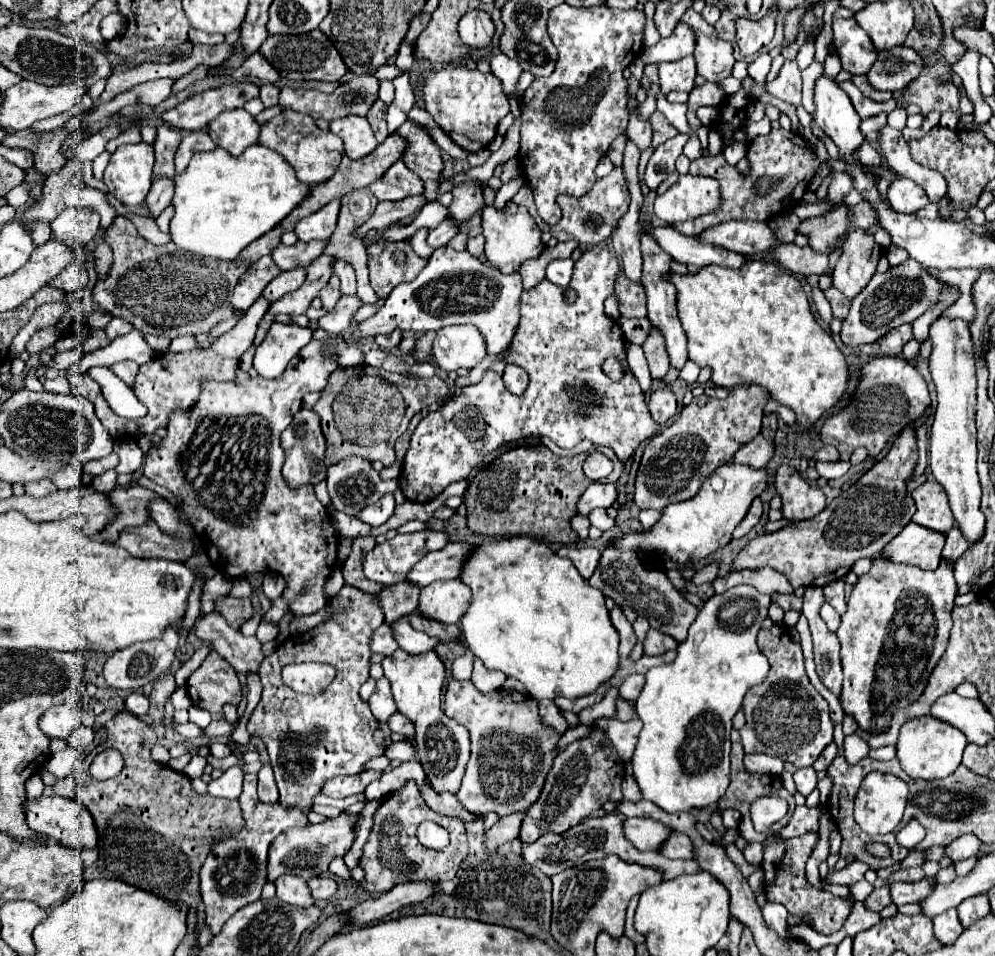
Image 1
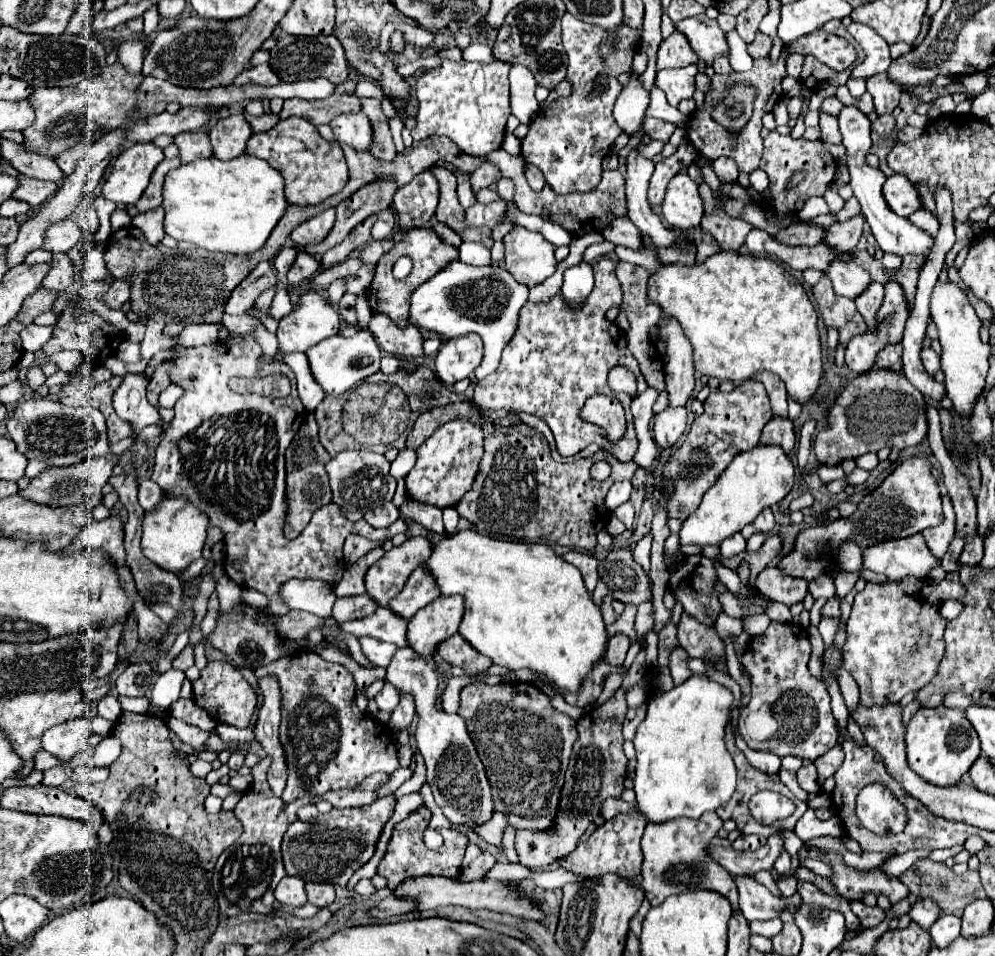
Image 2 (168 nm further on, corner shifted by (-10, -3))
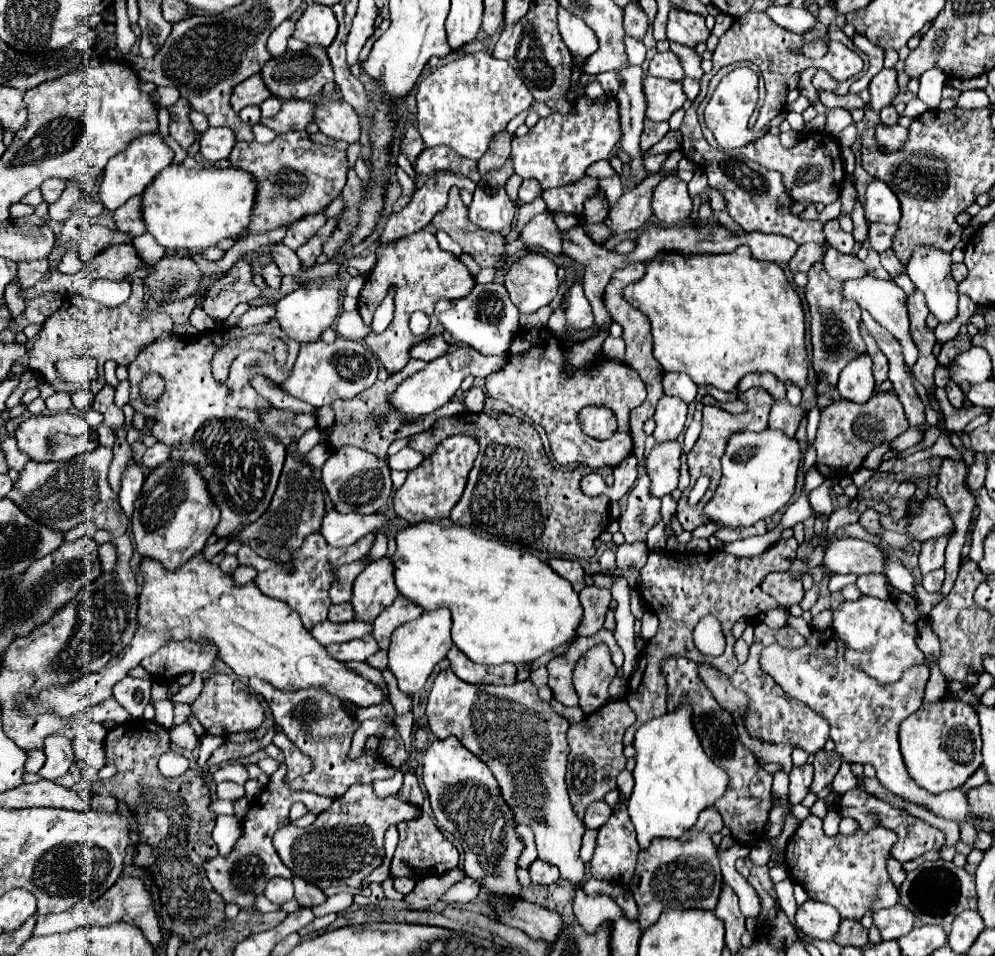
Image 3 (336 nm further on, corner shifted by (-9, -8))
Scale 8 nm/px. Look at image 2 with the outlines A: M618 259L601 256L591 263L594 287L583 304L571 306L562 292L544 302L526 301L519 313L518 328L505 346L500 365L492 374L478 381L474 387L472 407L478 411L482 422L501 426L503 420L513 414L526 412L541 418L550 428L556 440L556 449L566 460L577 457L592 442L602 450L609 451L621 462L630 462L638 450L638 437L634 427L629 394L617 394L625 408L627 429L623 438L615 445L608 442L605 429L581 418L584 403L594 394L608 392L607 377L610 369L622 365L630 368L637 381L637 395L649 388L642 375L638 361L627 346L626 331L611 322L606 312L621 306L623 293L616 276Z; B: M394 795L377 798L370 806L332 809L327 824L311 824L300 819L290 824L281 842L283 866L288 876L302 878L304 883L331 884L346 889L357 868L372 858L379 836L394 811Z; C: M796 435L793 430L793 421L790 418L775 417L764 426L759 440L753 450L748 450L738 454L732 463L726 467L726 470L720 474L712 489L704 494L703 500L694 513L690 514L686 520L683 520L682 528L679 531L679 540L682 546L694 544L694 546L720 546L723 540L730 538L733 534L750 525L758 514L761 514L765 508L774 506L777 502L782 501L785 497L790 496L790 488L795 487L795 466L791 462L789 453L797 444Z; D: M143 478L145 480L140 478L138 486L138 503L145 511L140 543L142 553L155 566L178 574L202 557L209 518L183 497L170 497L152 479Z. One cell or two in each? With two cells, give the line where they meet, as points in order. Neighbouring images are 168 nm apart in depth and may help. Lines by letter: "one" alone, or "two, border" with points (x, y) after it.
A: one
B: one
C: two, border (759, 445), (775, 444), (788, 453)
D: two, border (166, 494), (160, 504), (153, 509), (145, 511)

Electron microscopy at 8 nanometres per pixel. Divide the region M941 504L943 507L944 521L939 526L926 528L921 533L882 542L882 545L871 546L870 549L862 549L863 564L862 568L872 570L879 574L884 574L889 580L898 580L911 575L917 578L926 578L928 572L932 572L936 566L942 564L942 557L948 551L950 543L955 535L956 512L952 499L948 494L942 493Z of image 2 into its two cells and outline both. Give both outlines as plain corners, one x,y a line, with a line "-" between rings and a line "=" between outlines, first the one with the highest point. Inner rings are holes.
942,493
941,504
943,507
944,521
941,522
939,526
926,528
921,532
930,551
935,554
935,557
940,559
946,554
950,547
950,543
956,536
956,512
954,510
954,505
952,504
952,499
948,497
948,494
=
922,533
882,542
882,545
862,549
862,568
884,574
889,580
898,580
911,575
926,578
942,559
930,551

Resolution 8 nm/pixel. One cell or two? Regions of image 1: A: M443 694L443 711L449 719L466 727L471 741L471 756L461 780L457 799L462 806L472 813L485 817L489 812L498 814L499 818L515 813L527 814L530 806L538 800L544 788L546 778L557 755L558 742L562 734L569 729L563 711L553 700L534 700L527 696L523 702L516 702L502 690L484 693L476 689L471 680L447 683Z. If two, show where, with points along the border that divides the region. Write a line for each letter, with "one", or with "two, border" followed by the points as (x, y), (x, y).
A: two, border (539, 702), (538, 713), (540, 719), (550, 728), (561, 734)

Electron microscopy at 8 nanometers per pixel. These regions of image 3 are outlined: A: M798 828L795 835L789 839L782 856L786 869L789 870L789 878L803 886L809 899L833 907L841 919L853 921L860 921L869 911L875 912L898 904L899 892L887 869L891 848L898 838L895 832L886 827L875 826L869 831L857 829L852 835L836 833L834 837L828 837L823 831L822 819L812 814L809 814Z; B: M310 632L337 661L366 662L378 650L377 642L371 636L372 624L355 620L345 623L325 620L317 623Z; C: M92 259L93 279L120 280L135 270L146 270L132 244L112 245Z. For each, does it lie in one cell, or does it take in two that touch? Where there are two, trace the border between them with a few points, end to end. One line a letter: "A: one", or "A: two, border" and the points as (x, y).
A: one
B: two, border (370, 635), (352, 638), (344, 642), (329, 643), (325, 646)
C: one

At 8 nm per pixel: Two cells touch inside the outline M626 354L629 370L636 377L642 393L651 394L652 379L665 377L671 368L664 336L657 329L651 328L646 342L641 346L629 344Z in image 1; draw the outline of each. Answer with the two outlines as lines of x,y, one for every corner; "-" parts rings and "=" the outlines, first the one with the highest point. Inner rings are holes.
651,328
650,336
646,338
646,342
641,346
651,377
654,379
665,377
666,372
669,371
671,367
664,343
664,336
662,336
657,329
=
629,344
626,354
629,370
633,373
634,377
636,377
642,393
644,393
644,395
648,395
648,393
651,394
651,392
653,392
653,377
651,377
642,346

